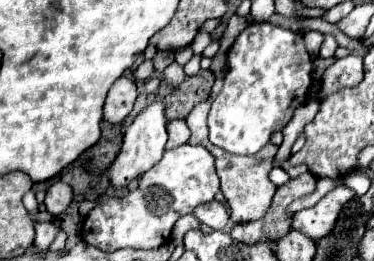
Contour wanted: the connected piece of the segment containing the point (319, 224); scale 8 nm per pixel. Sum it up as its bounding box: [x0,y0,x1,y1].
[293,184,355,240]

